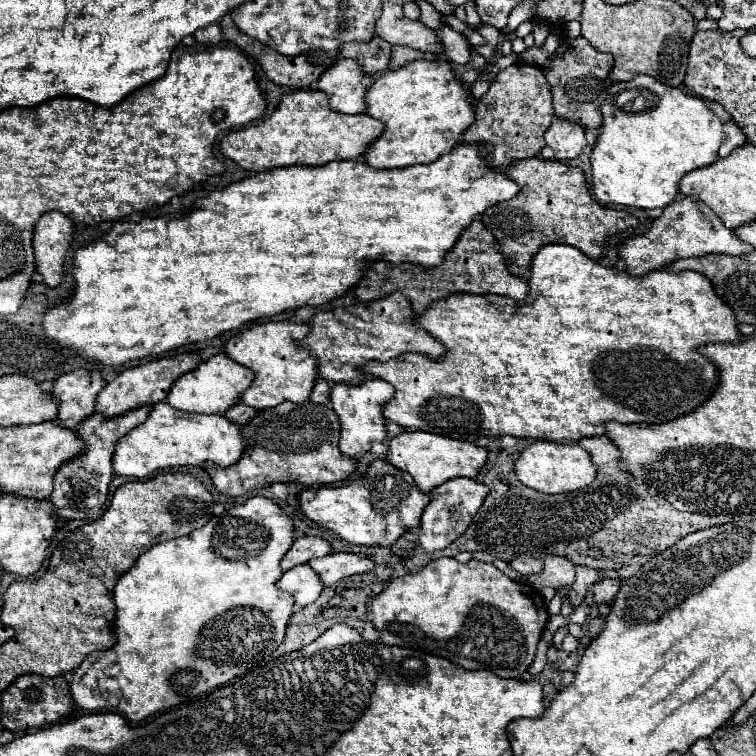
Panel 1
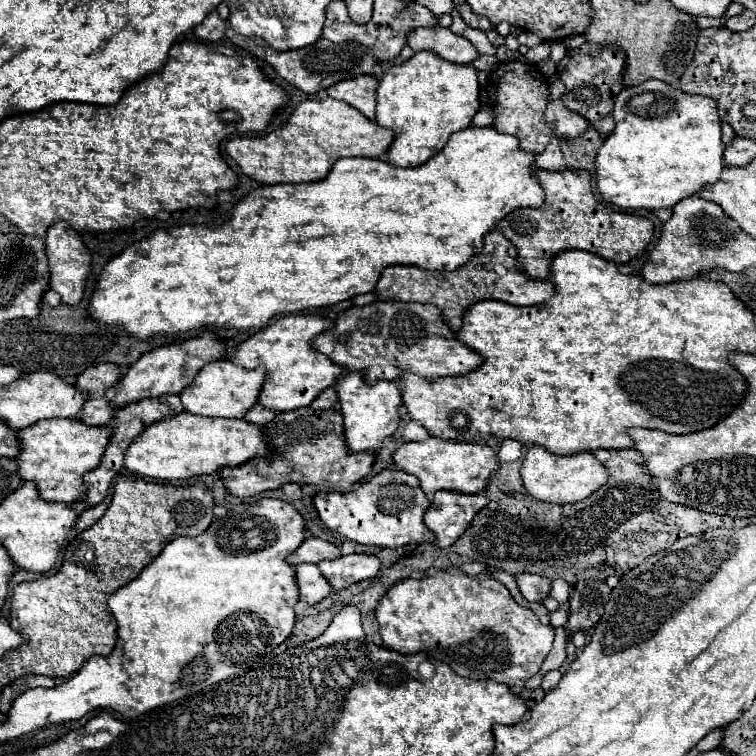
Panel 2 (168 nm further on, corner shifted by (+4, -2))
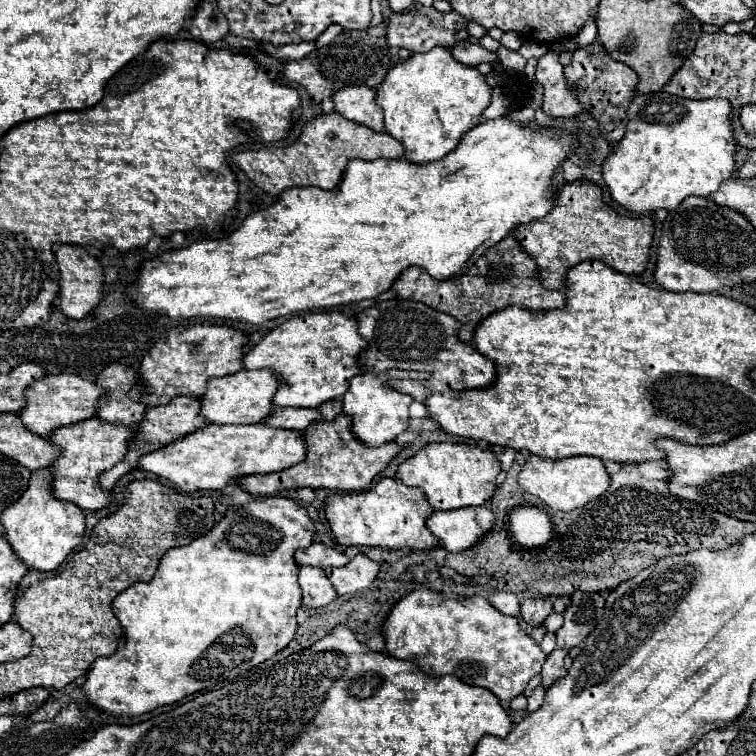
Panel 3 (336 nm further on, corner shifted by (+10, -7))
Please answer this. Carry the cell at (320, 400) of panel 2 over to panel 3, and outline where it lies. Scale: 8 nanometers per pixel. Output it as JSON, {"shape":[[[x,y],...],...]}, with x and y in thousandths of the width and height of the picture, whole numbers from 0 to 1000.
{"shape":[[[439,529],[439,532],[429,532],[423,540],[423,548],[431,553],[431,556],[442,556],[447,548],[452,548],[452,529]]]}

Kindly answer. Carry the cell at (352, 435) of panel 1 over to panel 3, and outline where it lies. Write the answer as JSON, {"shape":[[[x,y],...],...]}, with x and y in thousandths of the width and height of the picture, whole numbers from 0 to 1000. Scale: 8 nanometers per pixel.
{"shape":[[[516,489],[513,492],[503,492],[503,495],[492,495],[492,492],[481,492],[476,497],[468,497],[463,505],[460,519],[455,521],[455,545],[460,550],[466,550],[466,569],[471,574],[474,582],[479,582],[487,590],[505,590],[511,585],[519,585],[526,574],[532,574],[540,566],[542,558],[542,548],[540,548],[540,537],[545,534],[545,524],[526,519],[524,513],[519,513],[513,508],[513,500],[542,500],[542,503],[563,503],[569,500],[563,492],[526,492],[526,489]]]}

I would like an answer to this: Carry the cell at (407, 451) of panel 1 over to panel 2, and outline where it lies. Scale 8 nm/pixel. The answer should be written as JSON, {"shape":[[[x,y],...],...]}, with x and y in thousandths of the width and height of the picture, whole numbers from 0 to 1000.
{"shape":[[[566,578],[563,583],[556,586],[532,586],[521,597],[521,612],[526,620],[553,631],[556,644],[563,655],[574,655],[582,647],[635,652],[640,649],[651,623],[659,620],[656,597],[648,594],[646,589],[608,586],[608,583],[577,581],[577,578]]]}

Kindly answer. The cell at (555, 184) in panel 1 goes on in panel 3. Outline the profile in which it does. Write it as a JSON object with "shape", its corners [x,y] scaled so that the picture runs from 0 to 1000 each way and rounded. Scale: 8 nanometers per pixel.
{"shape":[[[765,238],[741,249],[738,265],[728,283],[685,299],[680,312],[709,344],[717,378],[725,384],[741,384],[749,376],[751,357],[775,344],[796,344],[802,352],[823,362],[849,362],[860,341],[865,294],[862,299],[852,299],[847,288],[817,283],[796,265],[794,246],[780,238]]]}

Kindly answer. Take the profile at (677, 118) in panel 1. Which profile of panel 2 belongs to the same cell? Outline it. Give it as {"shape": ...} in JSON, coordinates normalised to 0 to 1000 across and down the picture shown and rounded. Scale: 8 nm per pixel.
{"shape":[[[857,104],[841,115],[831,115],[831,118],[823,118],[815,131],[812,131],[812,173],[804,179],[804,184],[796,189],[796,194],[791,197],[791,205],[788,205],[788,247],[791,247],[791,255],[799,266],[820,274],[820,276],[886,276],[892,274],[899,263],[910,261],[910,258],[918,258],[923,255],[929,247],[939,245],[939,242],[947,242],[952,237],[952,226],[958,224],[958,210],[955,210],[955,200],[958,200],[958,189],[955,189],[955,179],[952,179],[952,155],[947,149],[947,134],[937,131],[937,128],[929,128],[929,126],[907,126],[905,120],[899,118],[892,118],[889,112],[878,110],[878,107],[868,107],[868,104]]]}

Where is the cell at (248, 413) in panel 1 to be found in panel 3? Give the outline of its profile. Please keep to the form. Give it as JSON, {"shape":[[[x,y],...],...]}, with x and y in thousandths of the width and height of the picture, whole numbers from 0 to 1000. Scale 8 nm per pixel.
{"shape":[[[365,540],[360,550],[352,553],[352,561],[378,569],[405,569],[405,563],[426,556],[426,548],[415,540]]]}

